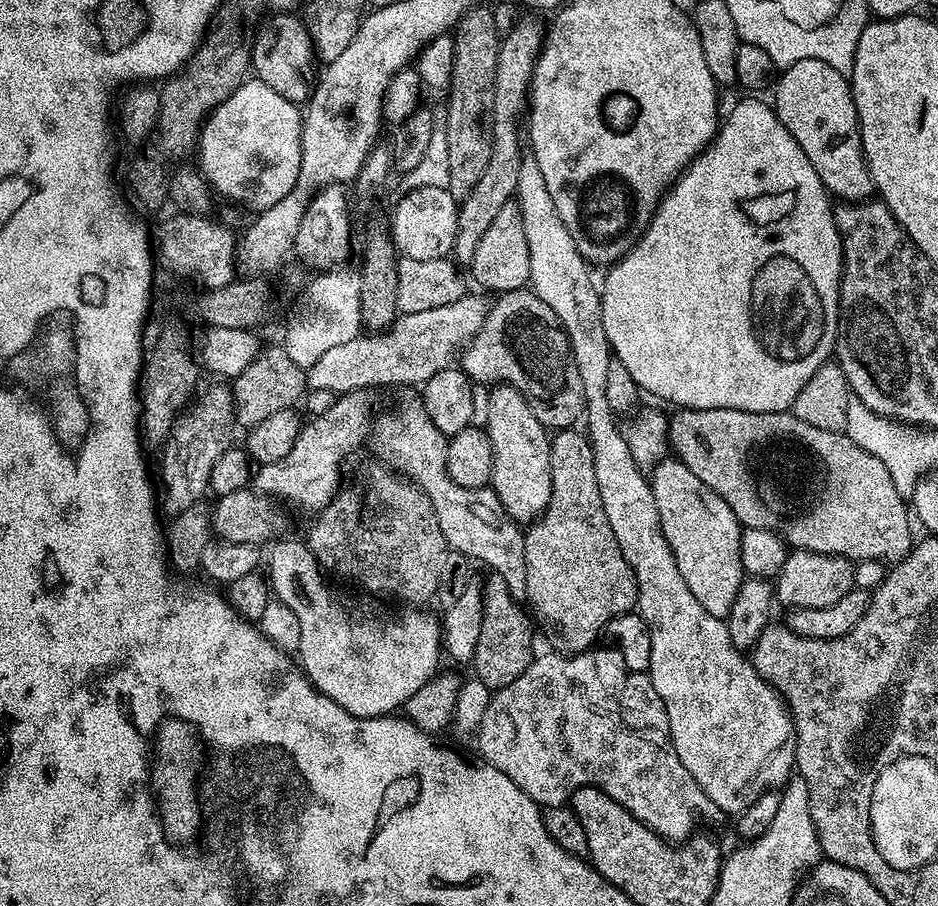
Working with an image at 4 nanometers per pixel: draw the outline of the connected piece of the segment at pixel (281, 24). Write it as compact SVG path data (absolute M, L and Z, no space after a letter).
M272 14L261 23L252 41L252 67L255 79L266 82L270 90L282 94L291 104L307 105L318 79L318 57L312 46L308 26L296 14Z

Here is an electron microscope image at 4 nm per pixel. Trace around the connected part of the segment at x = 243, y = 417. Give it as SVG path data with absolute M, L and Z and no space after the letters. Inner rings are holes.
M283 346L265 347L254 358L254 362L250 362L250 366L246 366L246 370L242 370L242 374L231 381L230 387L236 403L237 425L241 429L251 430L258 426L258 422L270 418L270 414L278 414L278 410L301 403L306 391L306 372L286 354Z

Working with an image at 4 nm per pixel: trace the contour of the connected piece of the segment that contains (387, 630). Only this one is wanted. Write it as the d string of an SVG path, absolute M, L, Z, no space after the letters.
M280 538L275 541L267 549L266 552L266 579L270 585L270 592L275 599L280 600L286 606L290 606L290 610L294 610L294 614L298 618L299 641L298 641L298 663L308 681L316 687L322 694L326 694L326 698L330 698L334 702L338 702L338 706L342 706L342 710L346 710L355 716L386 716L395 713L397 710L403 709L405 702L410 698L414 698L415 692L420 687L426 686L426 682L430 682L430 678L436 675L441 667L440 656L442 657L442 624L439 619L436 620L425 609L420 606L396 606L393 612L384 612L385 601L380 598L364 598L368 600L355 600L348 592L339 592L336 588L328 585L329 577L321 568L316 555L308 549L307 543L303 539L300 540L284 540Z

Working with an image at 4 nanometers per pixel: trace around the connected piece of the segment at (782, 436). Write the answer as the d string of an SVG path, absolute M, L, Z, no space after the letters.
M682 408L673 411L673 416L666 426L667 443L672 443L675 459L682 461L738 518L738 522L744 528L757 528L758 530L770 530L778 533L784 539L785 544L793 549L805 548L811 552L822 552L845 556L847 560L859 562L861 560L885 560L888 562L899 562L912 550L914 535L912 528L908 525L908 514L910 508L905 497L901 496L890 478L886 466L870 454L862 450L844 432L831 432L830 430L818 430L818 426L810 426L810 422L802 422L802 418L793 416L791 411L786 412L751 412L750 410L730 410L729 408Z

